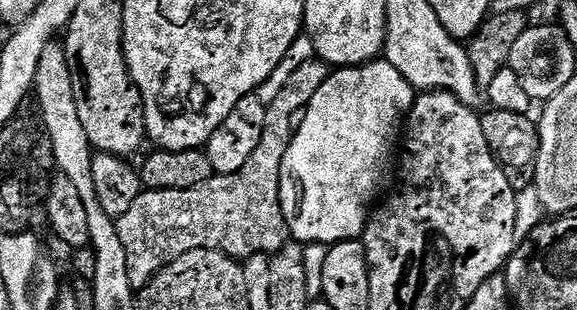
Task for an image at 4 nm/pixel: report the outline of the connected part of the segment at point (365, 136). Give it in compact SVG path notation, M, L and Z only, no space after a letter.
M384 61L365 63L361 67L343 67L334 70L327 77L327 81L323 81L323 85L319 85L315 97L311 97L311 101L305 106L304 112L296 124L293 132L293 140L287 149L287 157L283 157L283 161L281 162L281 208L283 209L283 217L285 218L285 226L288 234L296 242L302 245L308 245L310 243L332 245L335 243L344 243L347 239L357 239L364 236L365 224L371 218L371 208L382 198L381 190L384 189L385 182L392 175L394 178L395 156L398 154L399 140L403 135L403 124L406 122L409 112L413 109L414 98L415 89L405 80L403 73L399 73L399 69L395 69L395 65Z

